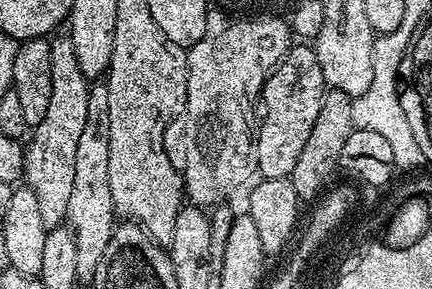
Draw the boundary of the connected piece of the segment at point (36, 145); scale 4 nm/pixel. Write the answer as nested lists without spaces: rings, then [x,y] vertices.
[[[59,32],[50,39],[49,57],[52,61],[53,88],[49,95],[49,109],[45,117],[30,131],[23,156],[22,181],[37,196],[41,220],[49,228],[67,222],[69,195],[73,192],[73,175],[76,174],[77,144],[85,128],[85,115],[89,108],[89,80],[77,64],[73,40]]]

